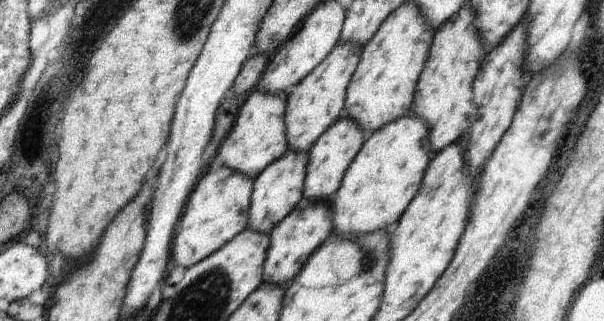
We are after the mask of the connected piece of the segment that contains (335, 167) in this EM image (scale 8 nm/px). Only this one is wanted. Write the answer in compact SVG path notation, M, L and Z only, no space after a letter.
M343 116L332 127L329 127L323 133L322 138L309 150L304 198L331 203L336 192L342 187L342 180L345 178L354 156L361 150L365 137L365 132L358 127L353 119L347 116Z

